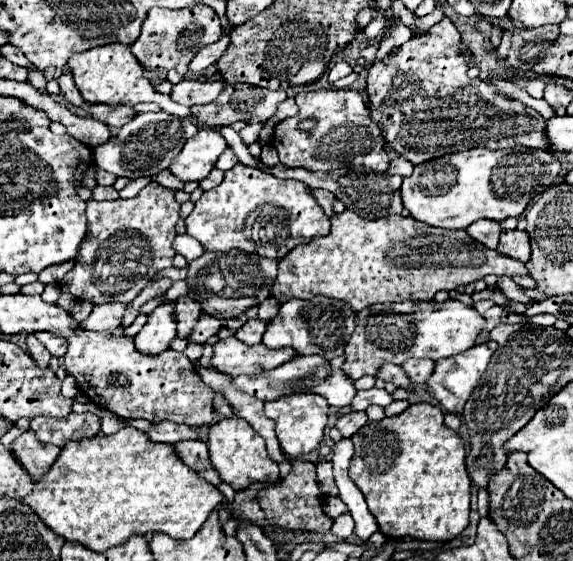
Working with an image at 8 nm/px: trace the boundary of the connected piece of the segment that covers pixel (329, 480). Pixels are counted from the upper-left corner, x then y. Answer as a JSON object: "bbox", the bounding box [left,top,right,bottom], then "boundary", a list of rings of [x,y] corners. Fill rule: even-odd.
{"bbox":[317,460,337,496],"boundary":[[[321,460],[317,464],[317,478],[319,478],[319,488],[325,496],[337,496],[337,486],[333,482],[333,472],[331,472],[331,464],[327,460]]]}

